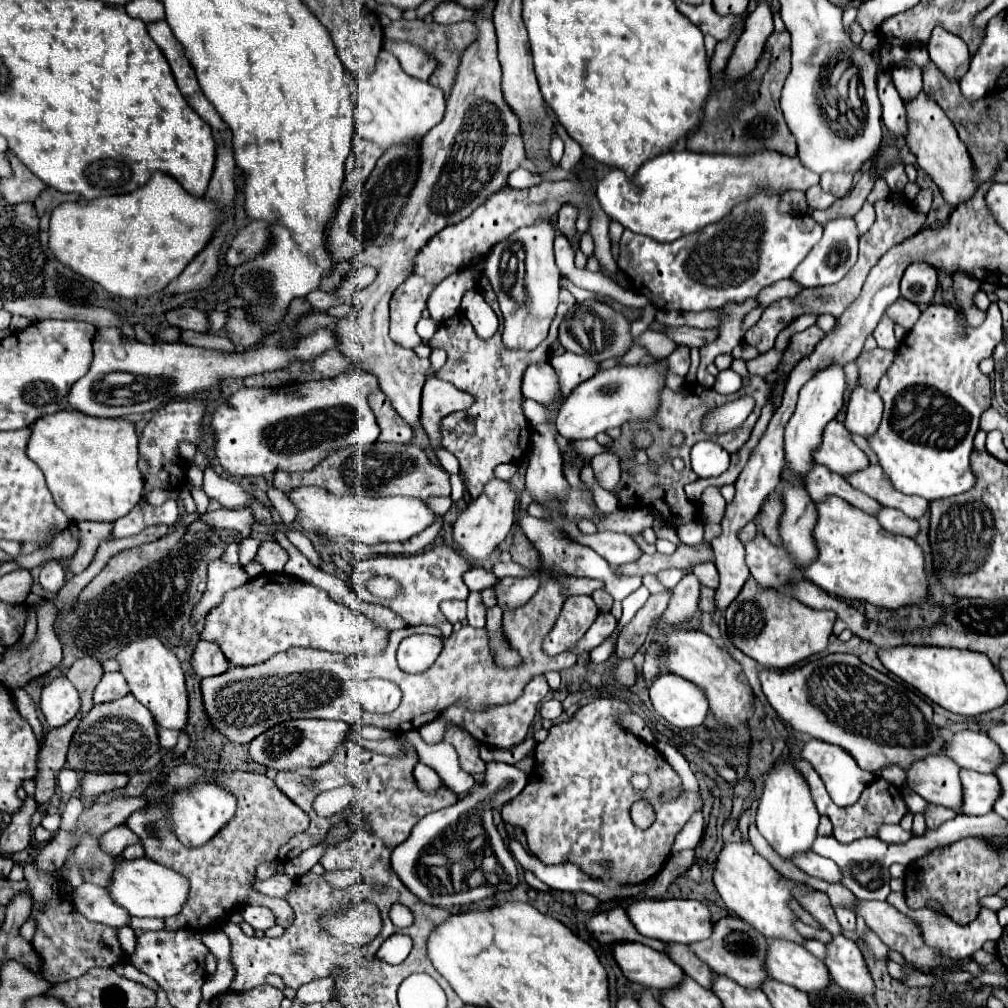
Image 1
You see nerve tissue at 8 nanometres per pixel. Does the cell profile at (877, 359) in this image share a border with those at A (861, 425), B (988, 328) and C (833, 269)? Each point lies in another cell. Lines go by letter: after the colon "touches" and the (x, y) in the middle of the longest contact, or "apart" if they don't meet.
A: touches (866, 389)
B: touches (890, 364)
C: apart

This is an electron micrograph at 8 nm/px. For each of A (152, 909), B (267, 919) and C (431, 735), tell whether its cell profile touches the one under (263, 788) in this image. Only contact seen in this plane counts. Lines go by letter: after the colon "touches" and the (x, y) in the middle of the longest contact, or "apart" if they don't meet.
A: touches (178, 873)
B: touches (253, 904)
C: apart

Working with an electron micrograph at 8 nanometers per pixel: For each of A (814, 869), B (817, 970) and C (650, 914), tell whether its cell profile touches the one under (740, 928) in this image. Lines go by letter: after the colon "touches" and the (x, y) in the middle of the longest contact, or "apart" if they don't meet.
A: apart
B: touches (765, 959)
C: touches (707, 937)

